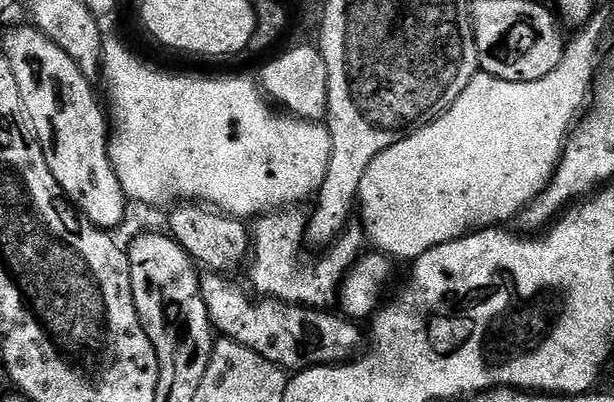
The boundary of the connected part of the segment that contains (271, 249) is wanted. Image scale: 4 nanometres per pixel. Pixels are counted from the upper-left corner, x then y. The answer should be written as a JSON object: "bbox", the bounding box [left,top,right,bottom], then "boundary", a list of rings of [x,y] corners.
{"bbox":[247,207,366,310],"boundary":[[[286,207],[266,213],[252,222],[251,256],[247,261],[250,285],[248,288],[261,299],[283,301],[287,305],[304,305],[307,309],[328,310],[332,306],[329,304],[338,300],[345,276],[366,252],[365,231],[360,224],[350,224],[349,228],[322,252],[325,253],[322,257],[305,261],[307,217],[299,210],[297,207]]]}

